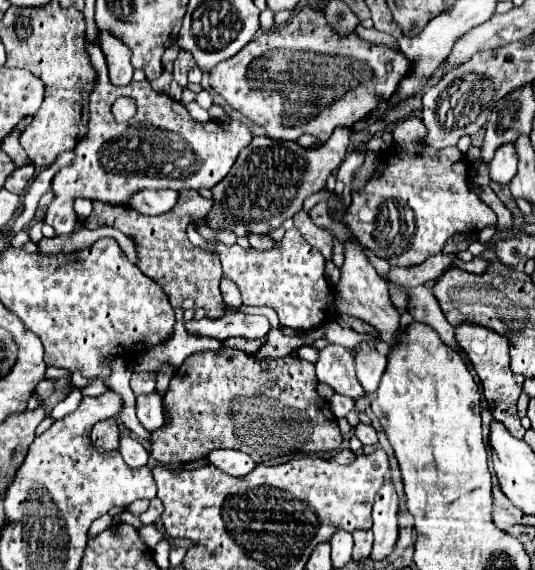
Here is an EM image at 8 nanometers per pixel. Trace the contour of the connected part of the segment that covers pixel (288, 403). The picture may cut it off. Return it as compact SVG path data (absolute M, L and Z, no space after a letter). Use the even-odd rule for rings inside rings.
M237 349L199 351L183 361L175 371L165 405L171 415L171 425L163 425L157 433L151 433L151 457L161 465L185 465L189 461L205 459L215 449L239 449L247 453L255 463L287 455L291 451L303 453L327 453L341 445L341 433L337 417L331 413L329 401L317 393L315 365L299 357L281 359L255 359Z

